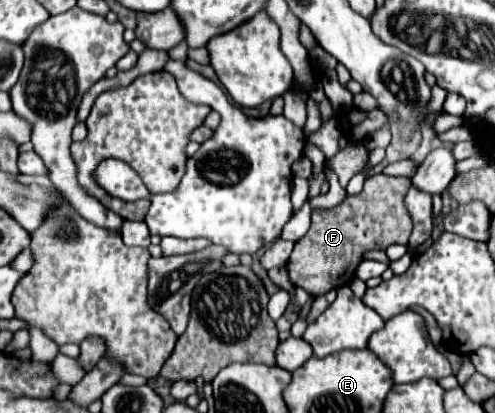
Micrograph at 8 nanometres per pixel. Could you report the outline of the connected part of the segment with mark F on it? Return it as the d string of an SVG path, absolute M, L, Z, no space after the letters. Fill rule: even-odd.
M376 174L364 182L364 190L358 196L348 196L330 210L312 212L310 232L296 242L288 260L292 284L304 288L312 296L320 296L348 284L364 252L374 248L386 250L390 244L408 244L412 232L412 218L404 206L408 186L412 184L406 176Z

